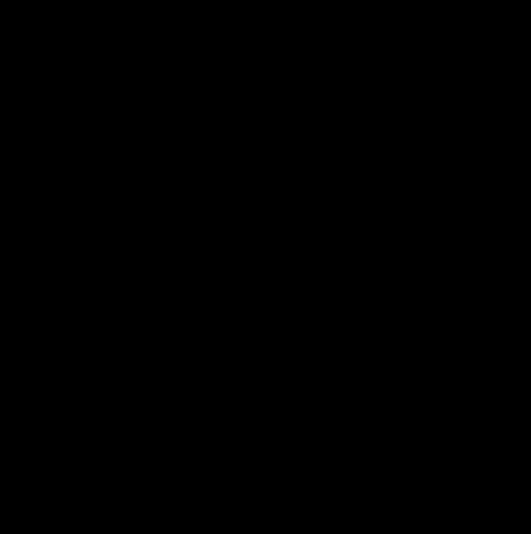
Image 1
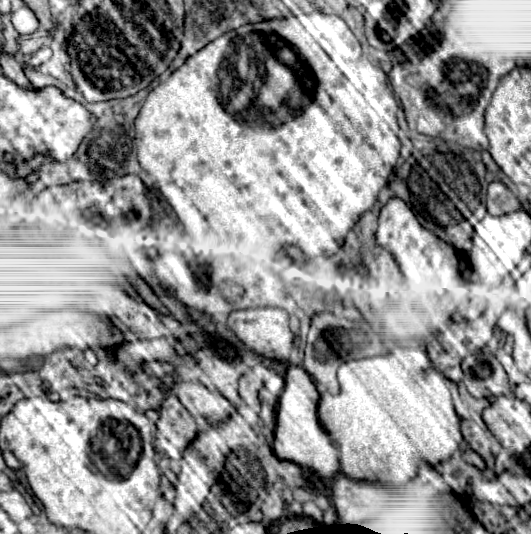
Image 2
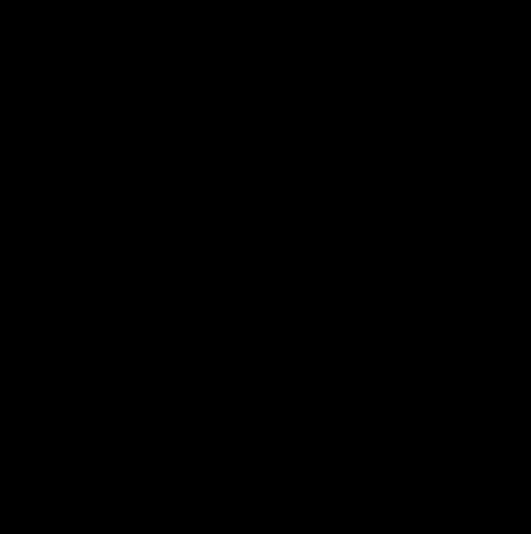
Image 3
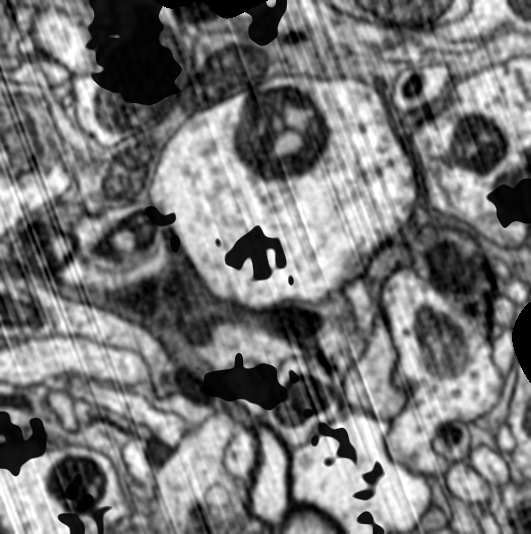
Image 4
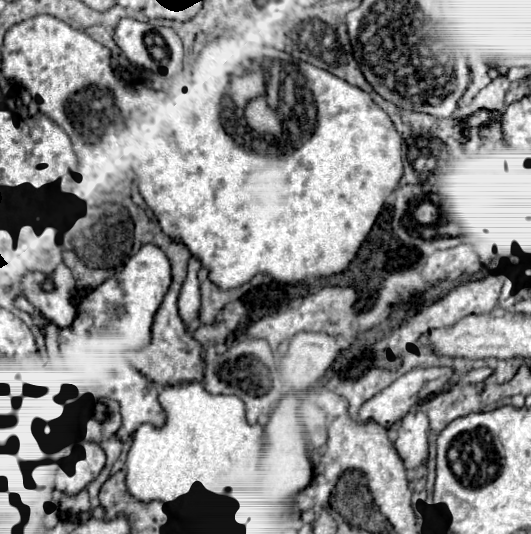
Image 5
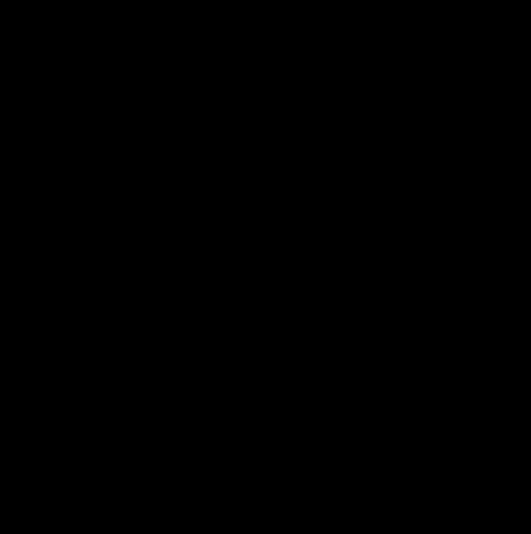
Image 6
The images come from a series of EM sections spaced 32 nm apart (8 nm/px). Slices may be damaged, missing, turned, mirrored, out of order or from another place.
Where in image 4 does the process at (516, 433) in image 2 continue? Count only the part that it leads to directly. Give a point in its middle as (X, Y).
(462, 479)

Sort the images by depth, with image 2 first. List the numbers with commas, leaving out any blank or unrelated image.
2, 5, 4

